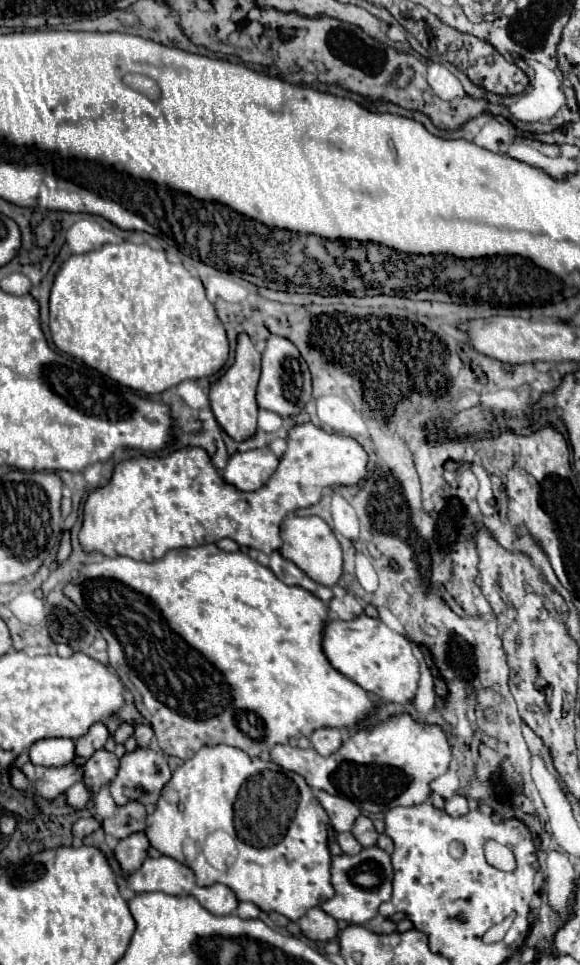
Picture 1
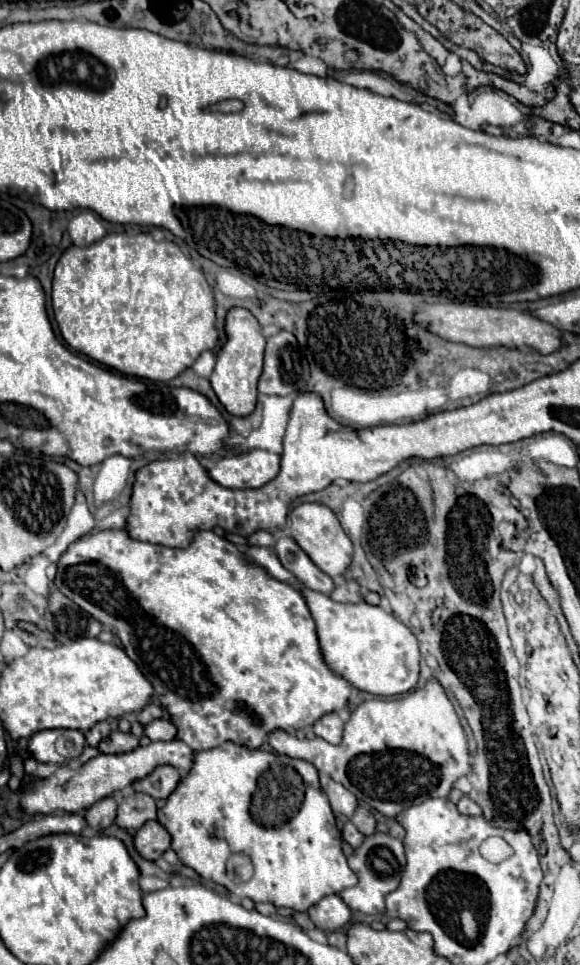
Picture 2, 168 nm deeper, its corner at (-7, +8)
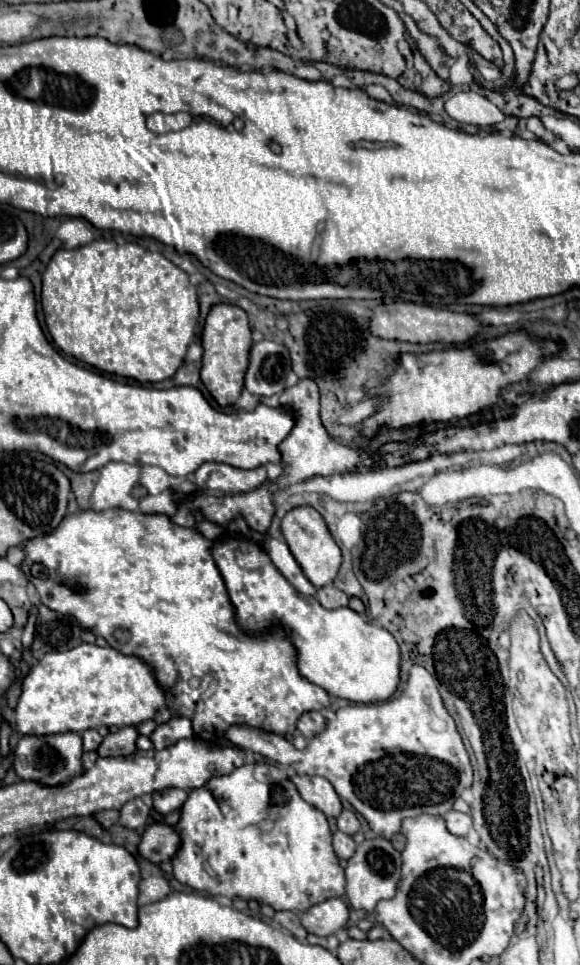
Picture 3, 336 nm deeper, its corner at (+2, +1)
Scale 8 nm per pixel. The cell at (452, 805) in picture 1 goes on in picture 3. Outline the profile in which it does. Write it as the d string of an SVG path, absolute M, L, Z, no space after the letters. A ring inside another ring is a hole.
M451 810L449 814L445 814L445 822L447 822L447 830L449 830L451 834L455 834L455 836L467 836L467 832L469 832L471 826L473 826L469 814L455 812L455 810Z

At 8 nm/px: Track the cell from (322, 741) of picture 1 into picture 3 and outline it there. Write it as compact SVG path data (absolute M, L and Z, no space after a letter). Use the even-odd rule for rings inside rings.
M303 712L297 720L297 728L305 734L305 736L315 736L319 734L321 730L325 730L325 718L319 714L319 712Z

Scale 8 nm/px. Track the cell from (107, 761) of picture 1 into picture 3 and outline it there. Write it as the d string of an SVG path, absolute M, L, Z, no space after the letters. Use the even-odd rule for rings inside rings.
M125 726L123 730L115 732L115 734L107 734L103 744L99 746L99 756L129 756L137 750L135 742L137 742L137 728L135 726Z

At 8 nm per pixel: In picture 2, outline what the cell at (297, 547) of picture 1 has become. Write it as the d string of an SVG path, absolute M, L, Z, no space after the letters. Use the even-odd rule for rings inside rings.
M302 503L292 509L290 513L290 527L292 527L292 539L306 551L306 555L330 577L344 575L352 561L352 541L340 527L336 515L320 503Z

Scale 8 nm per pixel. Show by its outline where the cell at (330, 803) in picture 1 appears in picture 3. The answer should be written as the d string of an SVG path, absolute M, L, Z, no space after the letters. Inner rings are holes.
M299 774L291 776L291 780L297 786L301 798L305 802L309 802L311 806L319 808L325 816L341 814L341 810L343 810L341 800L329 780L319 778L319 776L299 776Z

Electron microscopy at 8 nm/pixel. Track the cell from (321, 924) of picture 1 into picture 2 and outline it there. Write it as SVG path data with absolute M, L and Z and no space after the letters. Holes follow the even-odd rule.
M328 895L308 909L312 923L322 931L338 931L350 921L350 909L338 895Z

